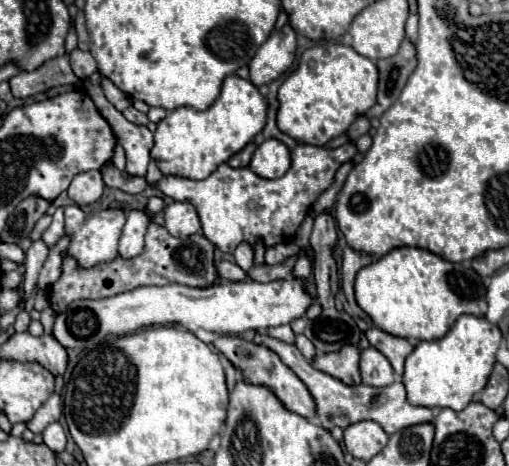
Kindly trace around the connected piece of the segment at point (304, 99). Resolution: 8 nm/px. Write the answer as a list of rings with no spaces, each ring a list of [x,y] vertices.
[[[335,43],[315,45],[301,55],[299,65],[279,87],[277,127],[299,143],[327,145],[375,103],[377,79],[375,63],[351,47]]]

